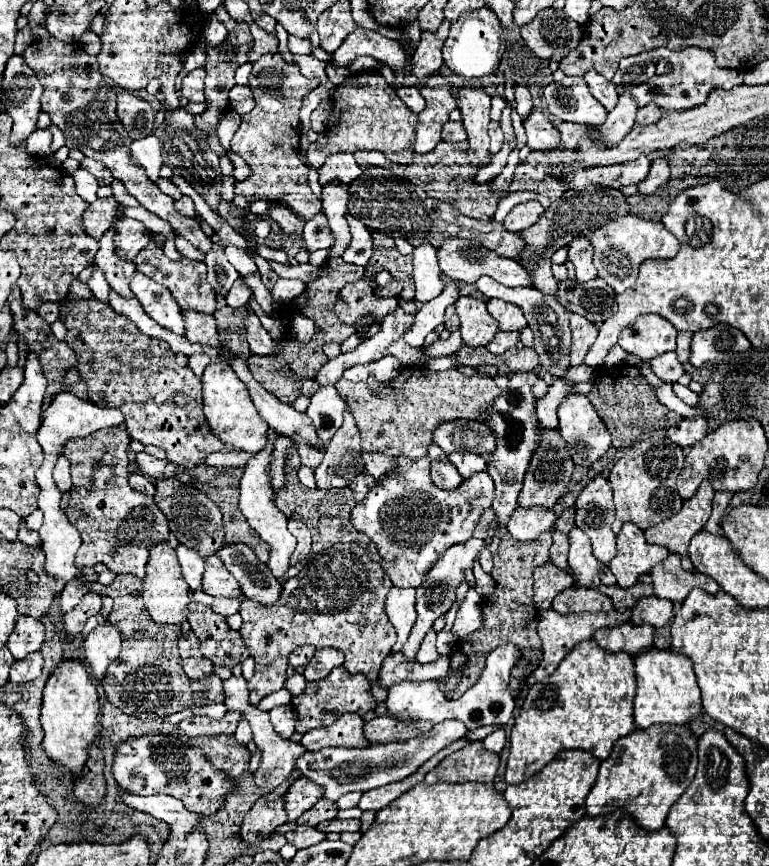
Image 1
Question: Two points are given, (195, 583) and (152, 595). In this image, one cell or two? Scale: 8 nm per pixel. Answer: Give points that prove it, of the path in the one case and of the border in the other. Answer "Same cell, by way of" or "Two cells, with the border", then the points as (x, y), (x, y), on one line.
Two cells, with the border (175, 546), (178, 561), (182, 568), (183, 578), (185, 579), (185, 582), (187, 582), (187, 584), (189, 585), (191, 592)

